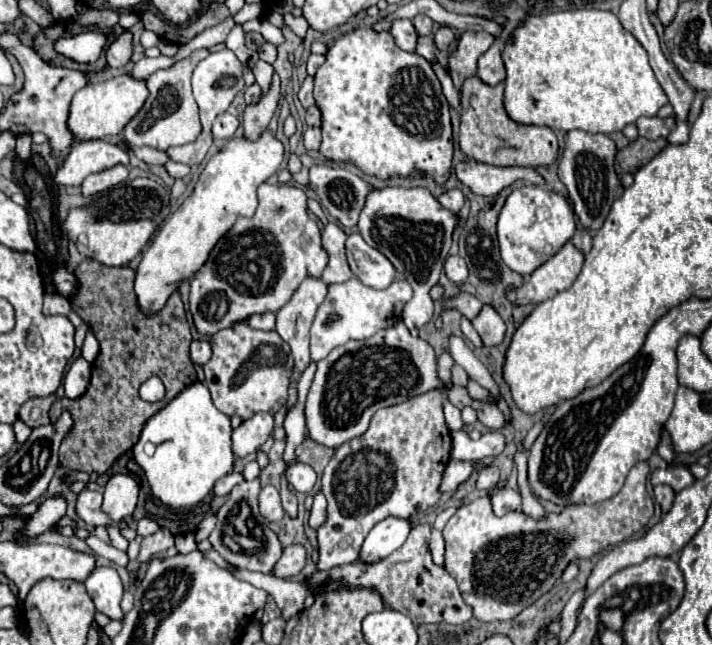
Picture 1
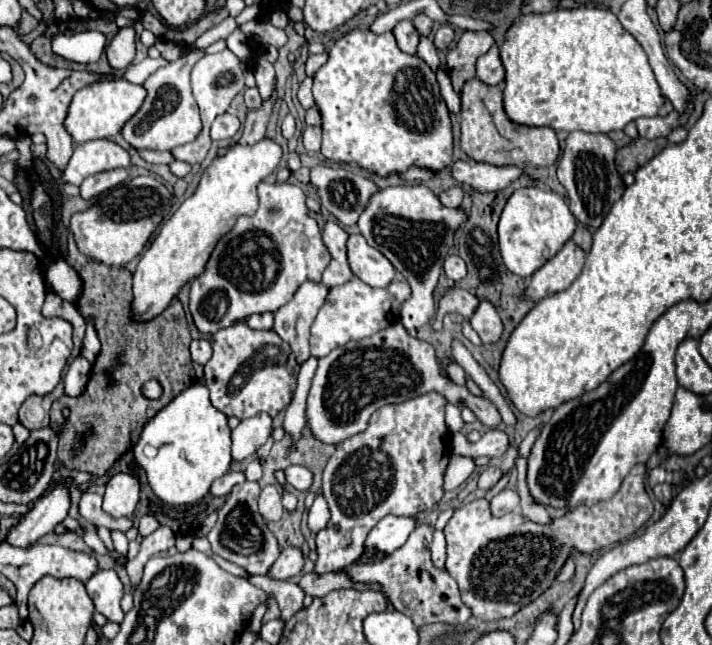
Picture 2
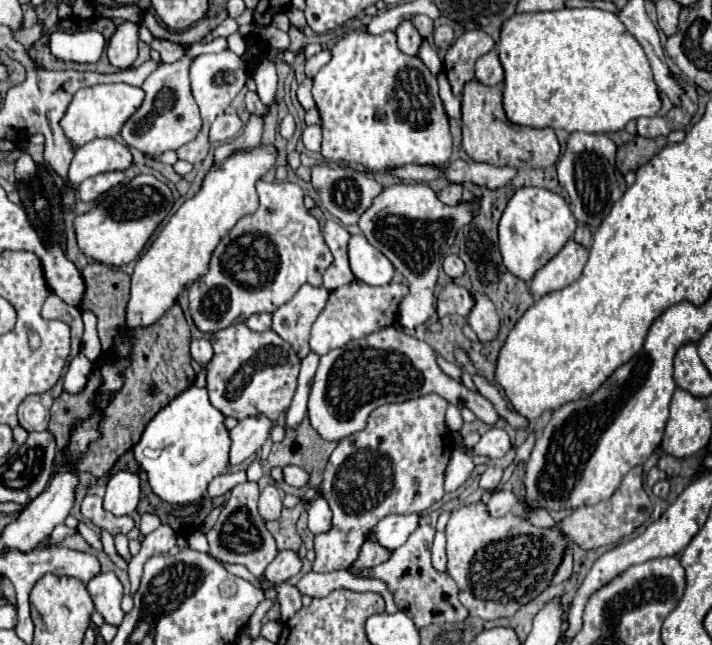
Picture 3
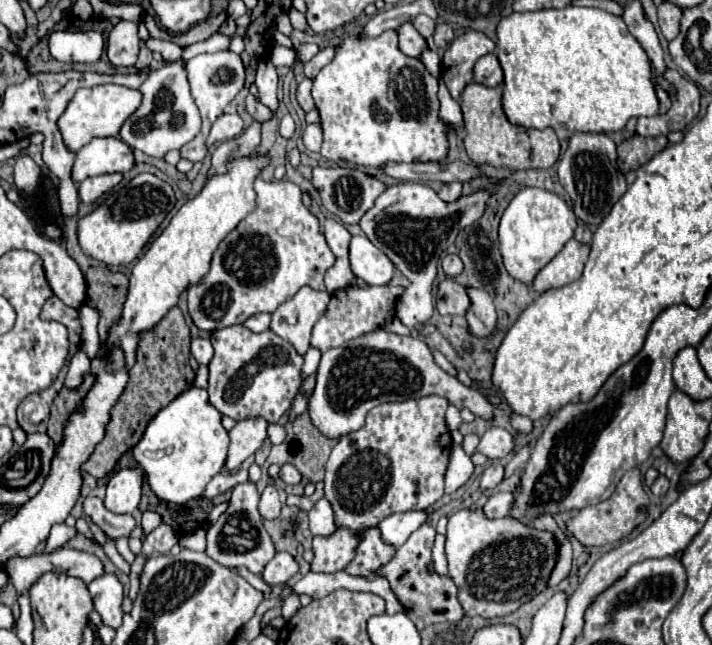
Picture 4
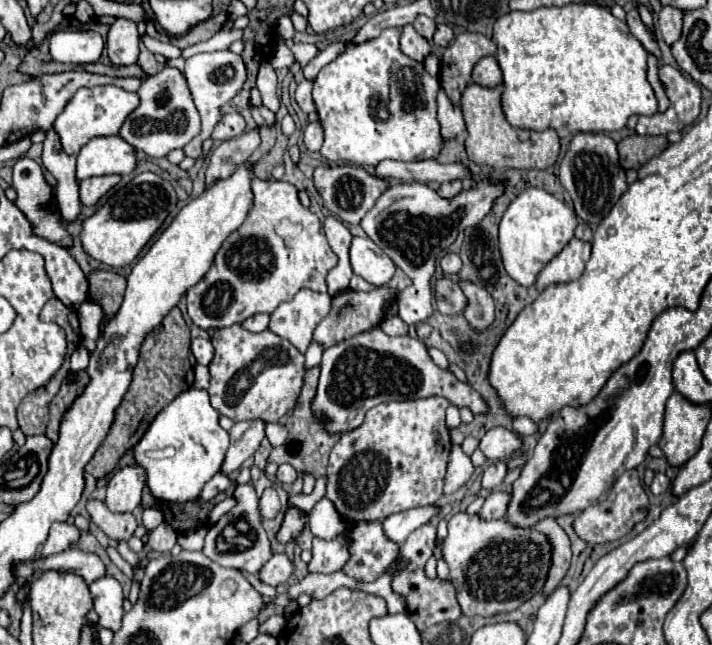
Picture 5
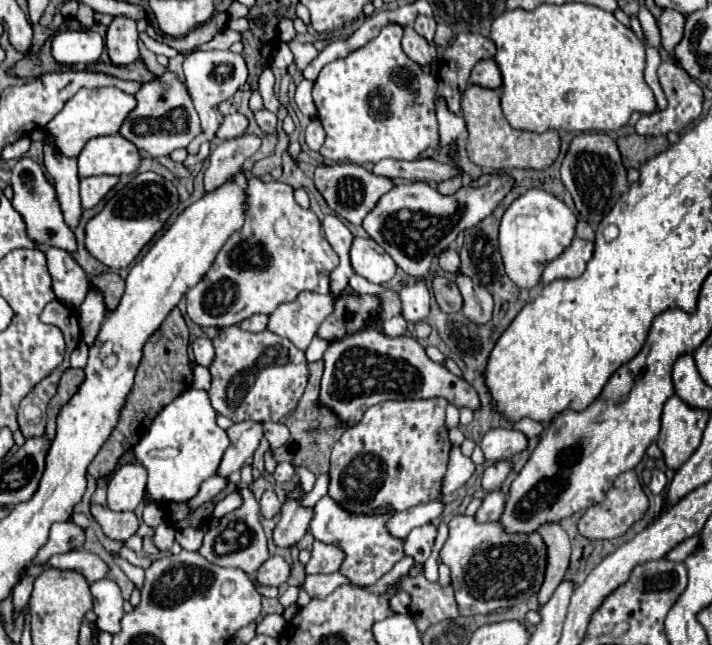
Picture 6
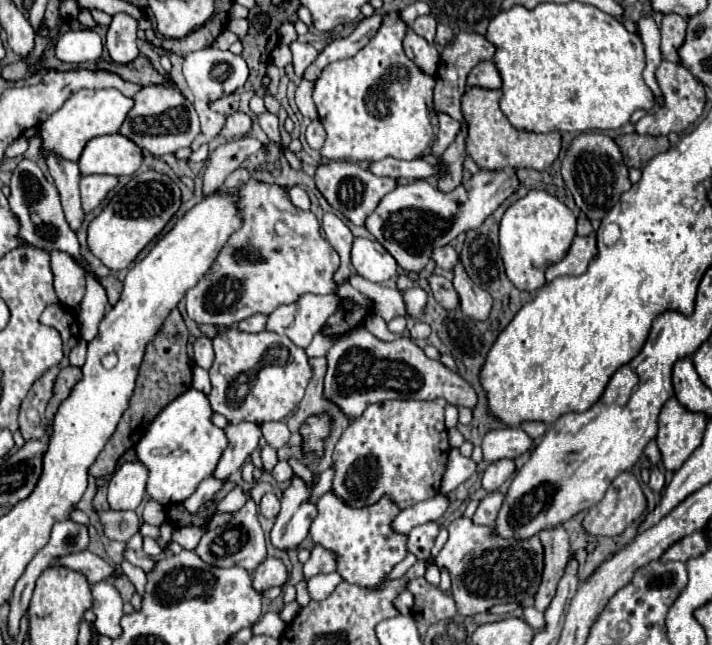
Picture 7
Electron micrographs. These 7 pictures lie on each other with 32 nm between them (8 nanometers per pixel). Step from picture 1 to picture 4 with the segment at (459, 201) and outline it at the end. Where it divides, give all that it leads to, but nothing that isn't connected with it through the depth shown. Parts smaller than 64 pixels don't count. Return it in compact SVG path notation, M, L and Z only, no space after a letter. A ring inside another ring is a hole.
M450 182L450 184L444 184L444 188L438 192L438 196L446 202L454 202L456 198L460 198L462 194L462 184L460 182Z

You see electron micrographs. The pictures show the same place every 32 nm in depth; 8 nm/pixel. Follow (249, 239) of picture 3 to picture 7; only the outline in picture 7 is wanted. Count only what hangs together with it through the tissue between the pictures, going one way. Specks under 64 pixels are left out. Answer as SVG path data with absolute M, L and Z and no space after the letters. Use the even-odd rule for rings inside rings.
M250 178L238 190L236 208L242 228L228 238L204 278L186 292L186 310L196 324L232 326L258 312L268 316L278 306L292 304L308 292L336 294L340 300L352 298L352 302L368 306L370 298L366 294L348 282L340 286L332 278L340 266L336 250L324 240L316 216L292 206L280 186Z

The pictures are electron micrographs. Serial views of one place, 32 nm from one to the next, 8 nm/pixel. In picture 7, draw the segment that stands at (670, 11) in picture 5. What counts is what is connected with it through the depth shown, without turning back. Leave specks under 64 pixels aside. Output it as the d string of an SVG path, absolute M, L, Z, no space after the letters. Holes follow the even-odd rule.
M666 14L662 18L662 58L670 62L680 62L680 46L686 40L686 20L678 14Z

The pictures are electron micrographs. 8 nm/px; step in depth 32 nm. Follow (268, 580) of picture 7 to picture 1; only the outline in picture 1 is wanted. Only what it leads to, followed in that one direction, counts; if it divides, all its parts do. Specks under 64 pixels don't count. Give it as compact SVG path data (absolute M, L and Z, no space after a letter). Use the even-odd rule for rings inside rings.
M288 546L282 552L282 558L276 562L272 574L276 578L292 578L300 574L306 564L306 550L302 546Z

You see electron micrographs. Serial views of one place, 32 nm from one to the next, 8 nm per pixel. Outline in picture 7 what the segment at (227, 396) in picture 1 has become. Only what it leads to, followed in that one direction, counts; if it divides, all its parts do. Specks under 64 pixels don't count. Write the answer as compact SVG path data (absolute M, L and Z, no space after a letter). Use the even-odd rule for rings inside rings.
M230 328L214 336L214 352L216 360L210 368L212 392L208 400L212 410L226 416L230 424L284 420L296 410L312 378L312 366L304 348L268 330L246 334Z

